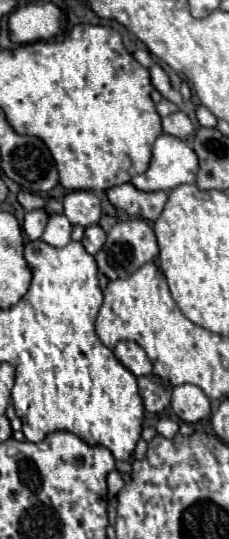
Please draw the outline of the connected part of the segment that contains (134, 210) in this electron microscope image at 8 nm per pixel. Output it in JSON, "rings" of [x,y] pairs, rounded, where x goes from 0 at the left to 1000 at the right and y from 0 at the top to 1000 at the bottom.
{"rings":[[[533,341],[533,345],[480,349],[472,367],[515,390],[541,390],[559,401],[603,401],[603,404],[672,412],[699,401],[707,386],[734,371],[734,360],[611,356],[576,341]]]}

